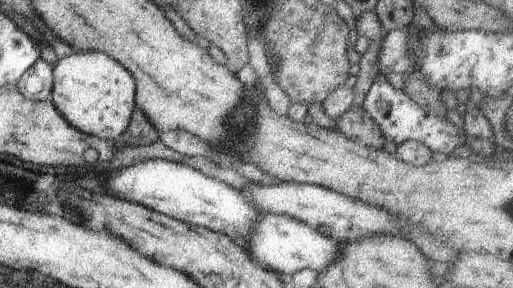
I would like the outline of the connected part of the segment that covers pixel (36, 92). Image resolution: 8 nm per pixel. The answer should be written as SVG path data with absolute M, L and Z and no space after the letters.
M42 59L37 60L16 85L23 97L49 102L53 89L53 65Z

